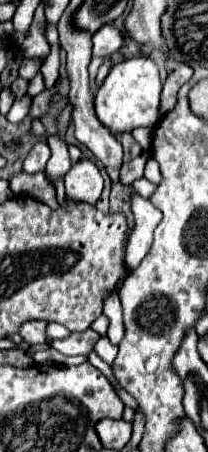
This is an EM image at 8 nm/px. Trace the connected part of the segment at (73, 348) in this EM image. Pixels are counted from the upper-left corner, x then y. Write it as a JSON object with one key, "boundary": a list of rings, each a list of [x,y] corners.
{"boundary":[[[87,329],[83,333],[71,333],[67,339],[55,341],[53,347],[63,355],[85,355],[85,357],[89,357],[97,339],[99,339],[99,333],[95,333],[93,329]]]}

